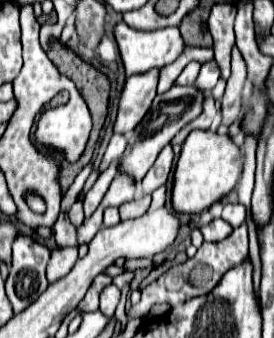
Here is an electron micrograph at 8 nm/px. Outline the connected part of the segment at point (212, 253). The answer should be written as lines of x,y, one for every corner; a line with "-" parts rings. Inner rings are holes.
243,223
241,227
237,227
227,239
219,241
219,243
203,243
197,251
197,255
189,261
185,261
183,265
177,265
177,267
171,267
165,275
161,275
157,281
149,283
145,289
143,289
143,295
141,295
141,301
137,305
133,305
131,309
131,315
133,317
141,317
145,315
153,303
183,303
187,301
189,297
195,297
195,295
205,295
207,291
211,291
211,287
215,287
215,283
221,279
221,275
233,267
235,263
239,263
239,259
245,259
247,257
247,225

